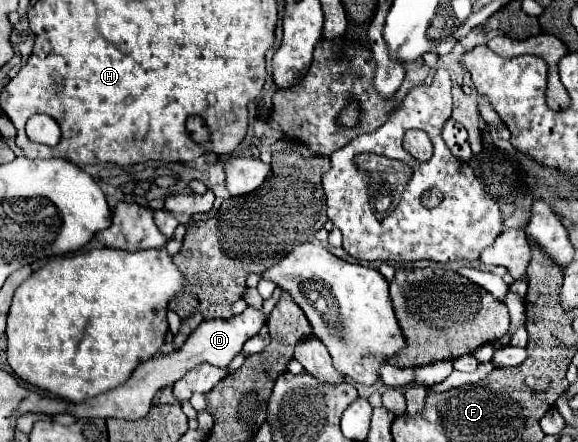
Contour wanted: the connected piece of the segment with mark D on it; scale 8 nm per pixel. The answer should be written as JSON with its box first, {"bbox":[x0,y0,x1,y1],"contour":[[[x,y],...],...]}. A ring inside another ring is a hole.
{"bbox":[66,308,264,420],"contour":[[[246,308],[242,314],[238,314],[236,318],[230,320],[208,320],[202,322],[198,326],[198,330],[194,330],[188,338],[188,342],[184,344],[182,350],[170,352],[168,356],[156,356],[150,362],[144,362],[142,366],[136,368],[136,372],[118,388],[108,390],[104,394],[98,394],[90,400],[84,400],[80,404],[68,404],[66,414],[74,416],[74,418],[124,418],[124,420],[140,420],[148,414],[148,410],[152,408],[152,400],[156,396],[158,390],[162,390],[164,386],[174,384],[178,378],[184,376],[186,370],[198,366],[200,362],[208,362],[212,366],[228,366],[232,362],[232,358],[242,350],[244,342],[252,336],[256,336],[260,332],[260,328],[264,326],[264,314],[262,310],[256,308]]]}

